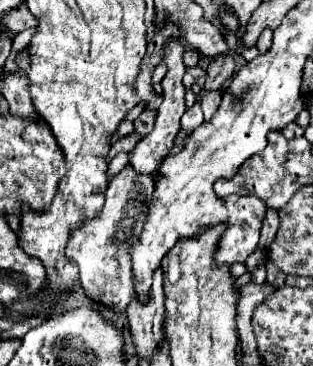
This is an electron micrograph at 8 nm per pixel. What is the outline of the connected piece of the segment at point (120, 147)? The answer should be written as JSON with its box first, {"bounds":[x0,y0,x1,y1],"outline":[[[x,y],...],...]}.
{"bounds":[112,133,142,155],"outline":[[[130,133],[130,135],[122,137],[122,139],[114,145],[114,153],[112,153],[112,155],[120,153],[120,151],[132,151],[140,139],[142,139],[142,137],[140,137],[140,135],[136,135],[136,133]]]}

